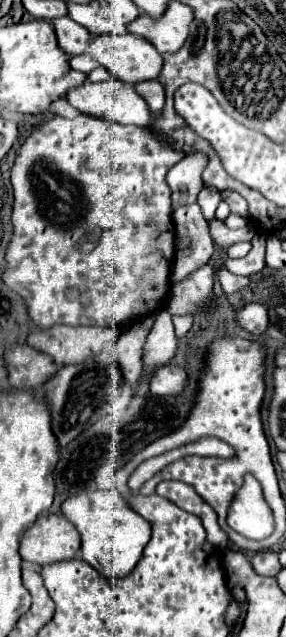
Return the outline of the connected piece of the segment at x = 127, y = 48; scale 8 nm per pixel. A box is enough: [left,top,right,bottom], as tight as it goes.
[88,35,164,85]

